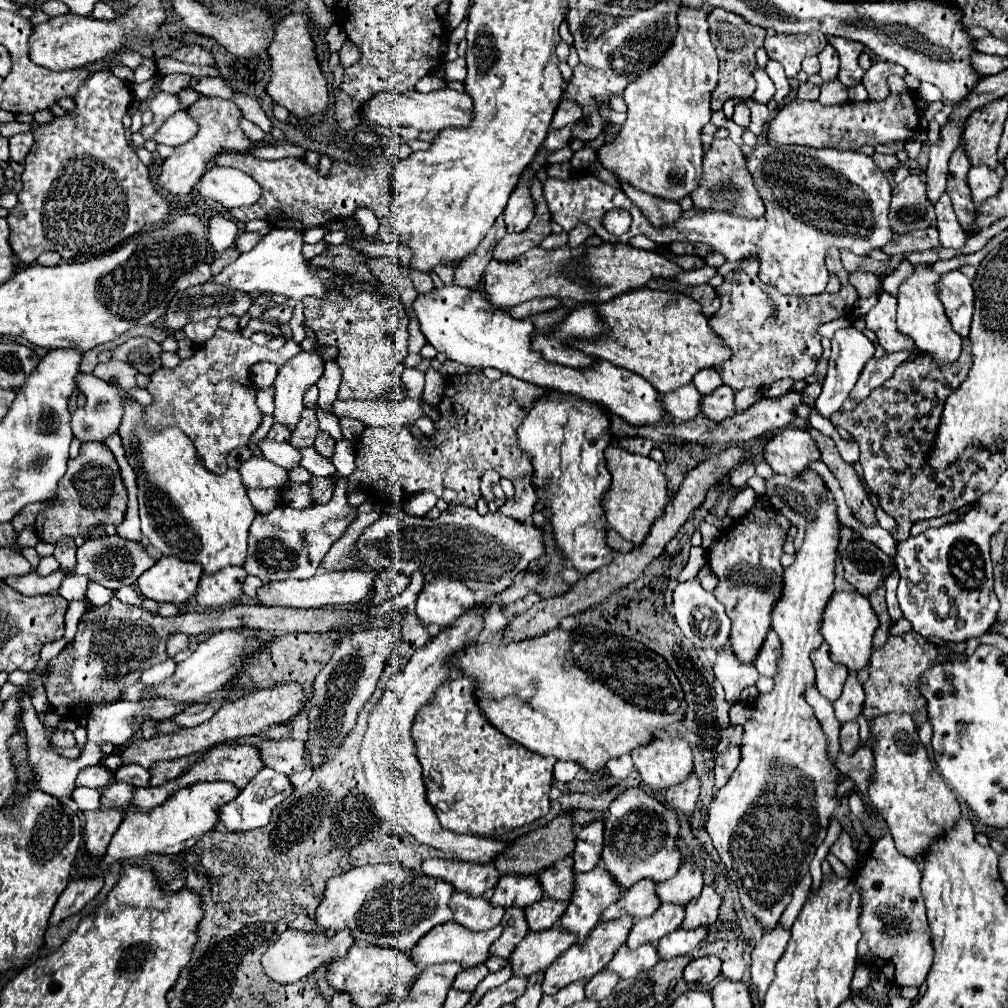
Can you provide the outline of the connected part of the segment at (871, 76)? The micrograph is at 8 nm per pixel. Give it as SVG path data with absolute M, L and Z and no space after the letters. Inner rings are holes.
M875 62L867 72L865 72L865 78L863 78L863 84L869 92L869 100L885 100L889 96L889 86L887 86L887 78L891 74L899 74L899 76L905 76L907 72L901 70L899 66L895 64L889 64L889 62Z

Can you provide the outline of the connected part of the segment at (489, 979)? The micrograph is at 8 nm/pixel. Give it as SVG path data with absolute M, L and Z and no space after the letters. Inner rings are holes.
M507 964L503 970L499 970L499 972L495 972L495 974L489 974L489 976L485 976L479 984L477 984L477 988L475 988L475 992L473 992L473 996L471 996L471 1000L481 1000L483 998L483 994L487 992L487 990L491 990L491 988L495 988L495 986L501 986L507 978L511 978L511 964Z

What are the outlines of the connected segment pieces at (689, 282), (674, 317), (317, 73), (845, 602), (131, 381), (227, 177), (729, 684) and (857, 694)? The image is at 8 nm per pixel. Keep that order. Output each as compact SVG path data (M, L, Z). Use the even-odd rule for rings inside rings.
M703 266L703 268L697 268L697 270L689 270L689 272L683 270L683 272L679 272L673 280L677 280L677 282L683 284L683 286L695 286L695 284L709 282L713 276L715 276L715 268Z
M637 288L619 294L609 302L599 302L593 308L609 326L609 332L597 340L573 342L573 348L639 374L659 392L677 390L679 386L689 384L695 372L721 364L731 356L731 350L715 336L715 332L711 332L707 318L699 312L699 304L681 292Z
M305 12L285 14L275 28L275 38L271 40L267 52L271 60L271 80L267 84L267 94L299 118L315 114L321 116L329 102L329 88L315 56L315 40L311 36L309 16Z
M855 590L833 592L821 618L821 636L829 644L831 660L847 666L847 670L861 670L867 666L871 660L871 640L877 624L877 616L863 594Z
M109 360L105 364L99 362L95 366L93 374L97 378L101 378L101 380L105 380L105 382L117 386L117 388L121 388L123 392L129 392L131 388L137 388L137 380L135 380L137 370L131 364L123 362L123 360Z
M213 166L203 174L199 184L195 186L195 192L207 200L223 204L225 208L251 206L261 196L261 188L251 176L235 168L219 166Z
M731 648L717 652L717 660L713 662L713 674L723 684L723 690L729 702L737 700L741 690L755 684L755 680L759 678L759 672L755 672L755 666L739 662Z
M849 672L845 688L841 698L833 704L835 708L835 718L839 722L847 722L847 720L857 720L857 716L861 714L863 708L863 700L865 700L865 692L863 692L863 684L859 682L855 672Z

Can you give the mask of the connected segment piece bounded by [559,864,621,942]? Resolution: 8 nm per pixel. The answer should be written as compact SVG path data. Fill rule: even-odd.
M597 864L591 872L577 874L575 892L559 924L561 928L577 934L577 938L583 942L585 936L589 936L589 932L597 926L601 912L619 898L621 886L603 868L603 864Z

